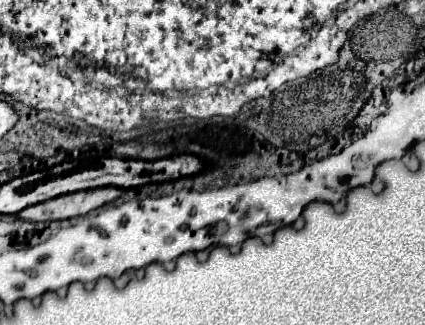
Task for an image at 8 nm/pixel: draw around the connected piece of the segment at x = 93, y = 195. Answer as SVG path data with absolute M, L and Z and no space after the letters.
M116 186L78 190L78 192L62 194L62 196L56 196L52 200L28 206L18 216L22 220L30 220L30 222L74 218L74 216L82 216L82 214L86 214L90 210L96 210L96 208L100 208L100 206L116 200L124 192L126 192L124 188L116 188Z

